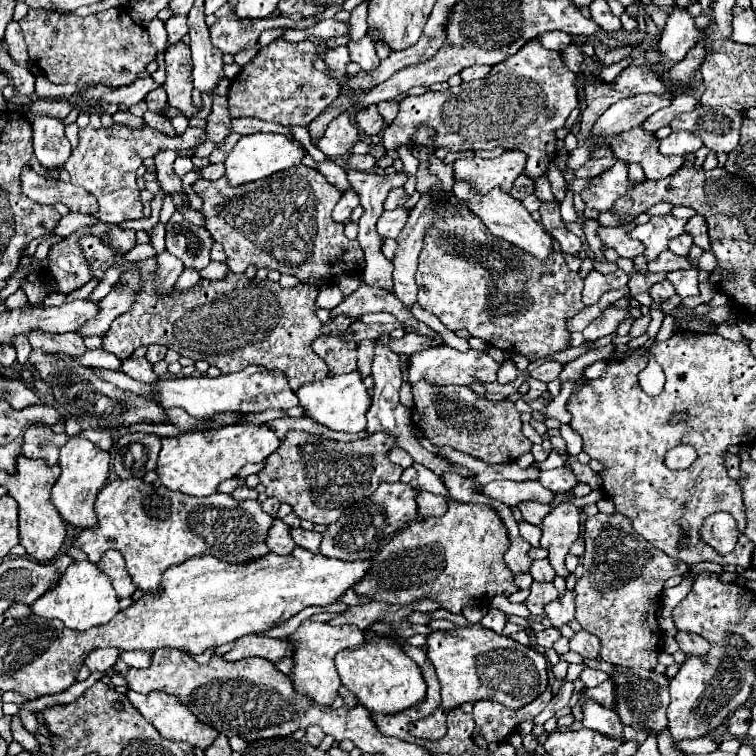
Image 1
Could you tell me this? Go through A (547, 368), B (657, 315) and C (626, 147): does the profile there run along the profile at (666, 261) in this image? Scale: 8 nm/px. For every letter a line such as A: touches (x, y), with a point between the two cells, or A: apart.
A: apart
B: apart
C: apart

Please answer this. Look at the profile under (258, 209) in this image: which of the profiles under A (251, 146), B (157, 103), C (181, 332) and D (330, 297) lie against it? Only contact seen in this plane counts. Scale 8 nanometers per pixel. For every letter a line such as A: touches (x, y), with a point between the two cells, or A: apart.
A: touches (259, 179)
B: apart
C: touches (236, 273)
D: touches (328, 283)

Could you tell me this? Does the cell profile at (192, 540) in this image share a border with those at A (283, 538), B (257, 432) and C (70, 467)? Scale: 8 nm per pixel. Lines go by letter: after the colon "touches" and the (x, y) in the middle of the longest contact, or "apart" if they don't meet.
A: touches (266, 536)
B: touches (182, 491)
C: touches (94, 510)

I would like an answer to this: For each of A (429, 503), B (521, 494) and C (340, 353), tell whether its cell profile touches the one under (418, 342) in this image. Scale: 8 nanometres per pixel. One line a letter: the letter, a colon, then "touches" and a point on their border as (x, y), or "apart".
A: apart
B: apart
C: apart

